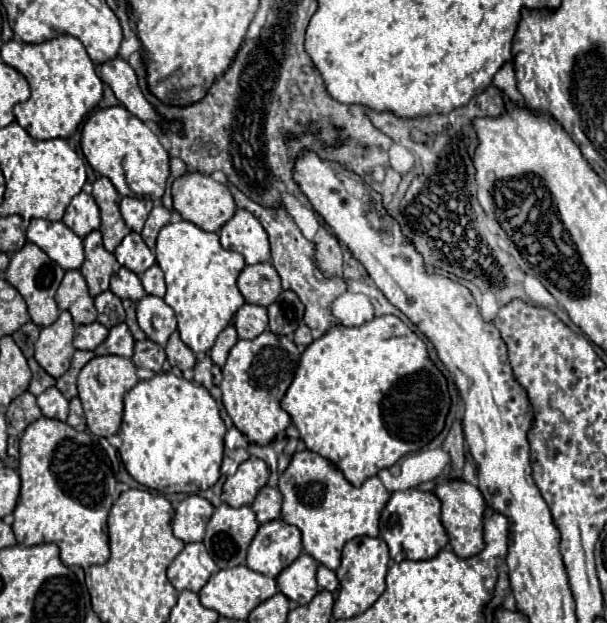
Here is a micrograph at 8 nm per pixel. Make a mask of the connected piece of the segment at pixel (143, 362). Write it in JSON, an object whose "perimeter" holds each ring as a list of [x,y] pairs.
{"perimeter":[[[146,338],[146,340],[134,344],[132,362],[138,368],[160,372],[162,370],[162,364],[166,362],[166,352],[164,352],[164,348],[160,344],[156,344],[156,342],[152,342],[152,340]]]}

